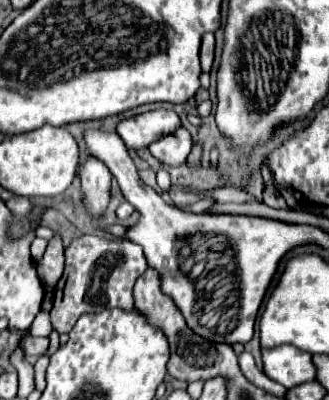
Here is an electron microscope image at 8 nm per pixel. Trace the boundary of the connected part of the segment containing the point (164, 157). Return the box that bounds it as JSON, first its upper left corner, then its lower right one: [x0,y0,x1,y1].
[149,127,193,167]

